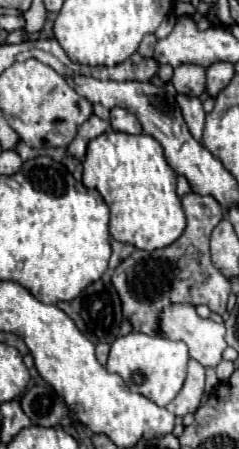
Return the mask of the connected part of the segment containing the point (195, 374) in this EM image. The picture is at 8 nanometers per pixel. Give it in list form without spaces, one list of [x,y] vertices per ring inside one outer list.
[[[191,359],[185,385],[179,391],[179,395],[167,405],[167,409],[171,413],[175,413],[177,417],[183,417],[187,413],[195,413],[199,409],[203,393],[205,393],[203,385],[205,385],[205,369],[195,359]]]

